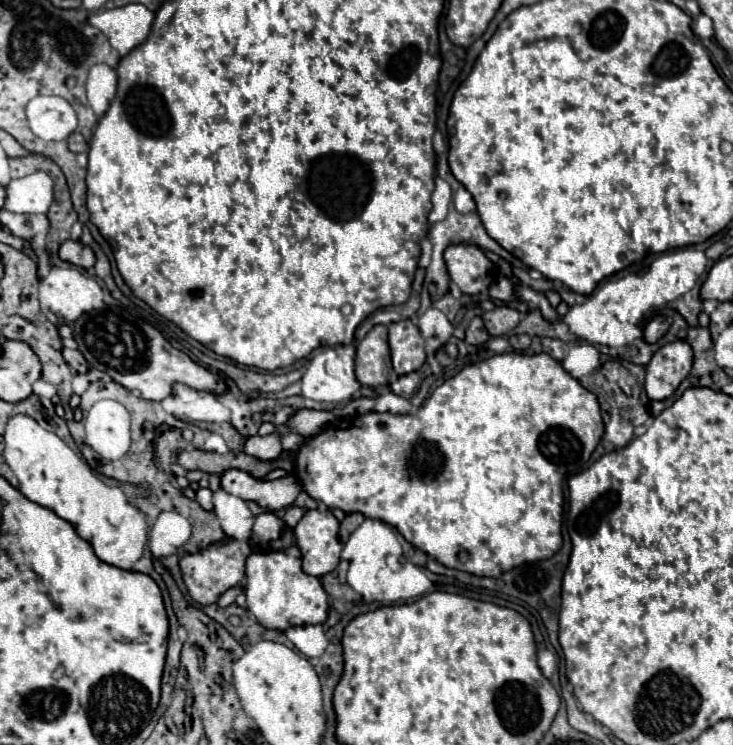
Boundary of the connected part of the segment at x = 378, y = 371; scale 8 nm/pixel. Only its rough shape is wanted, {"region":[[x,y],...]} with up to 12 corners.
{"region":[[377,324],[357,344],[355,374],[363,386],[398,379],[387,326]]}

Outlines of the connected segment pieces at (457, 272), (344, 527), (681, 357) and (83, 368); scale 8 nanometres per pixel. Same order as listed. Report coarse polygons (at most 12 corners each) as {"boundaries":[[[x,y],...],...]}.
{"boundaries":[[[475,244],[449,246],[445,262],[463,294],[485,292],[495,264]],[[347,514],[341,522],[341,542],[365,520],[363,514]],[[685,340],[661,346],[645,366],[651,400],[669,398],[691,372]],[[63,350],[63,358],[77,372],[87,372],[89,364],[79,350]]]}

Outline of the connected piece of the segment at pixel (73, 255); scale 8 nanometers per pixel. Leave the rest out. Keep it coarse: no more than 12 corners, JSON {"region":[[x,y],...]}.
{"region":[[75,240],[63,242],[61,260],[91,268],[93,250]]}

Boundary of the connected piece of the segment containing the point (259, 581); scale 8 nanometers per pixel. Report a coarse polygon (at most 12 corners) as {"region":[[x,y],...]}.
{"region":[[297,546],[247,558],[247,610],[269,630],[323,624],[329,596]]}

